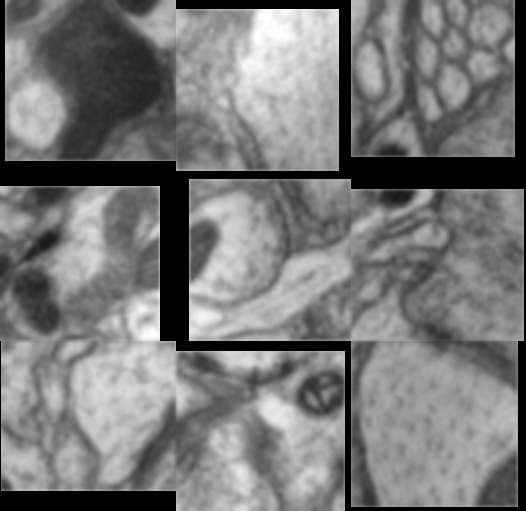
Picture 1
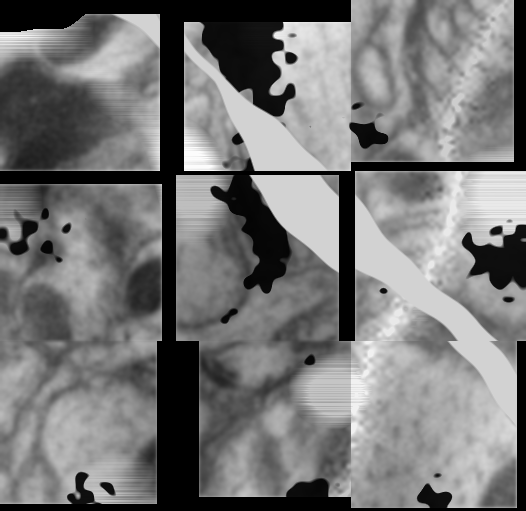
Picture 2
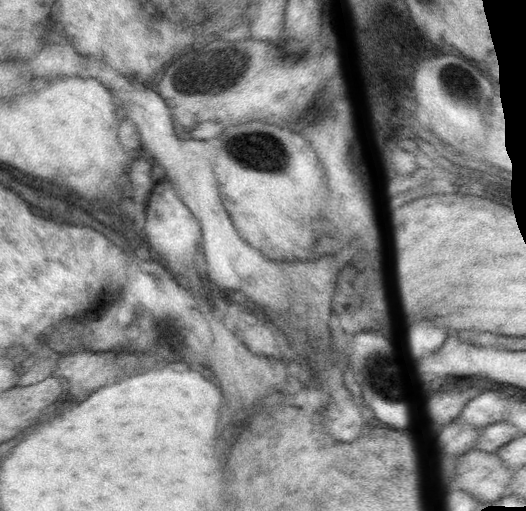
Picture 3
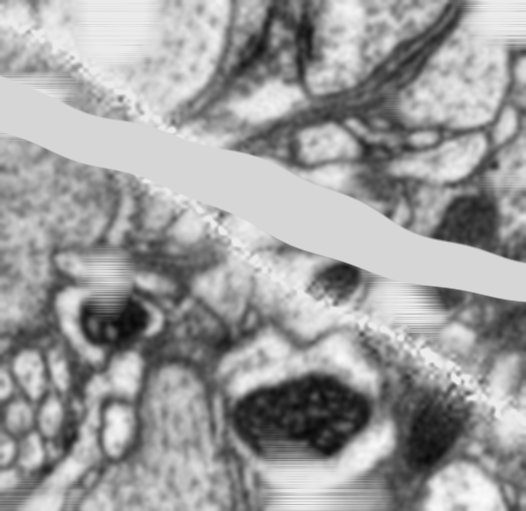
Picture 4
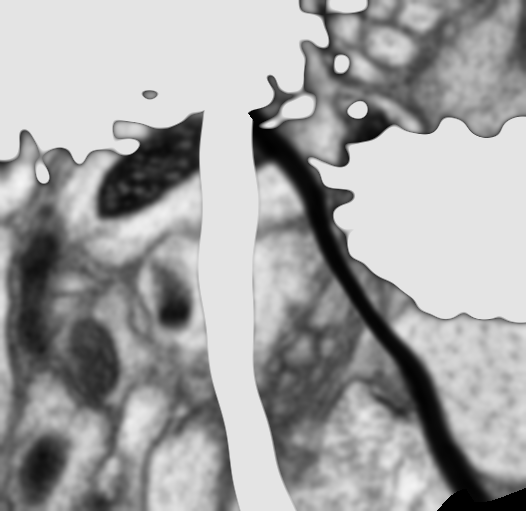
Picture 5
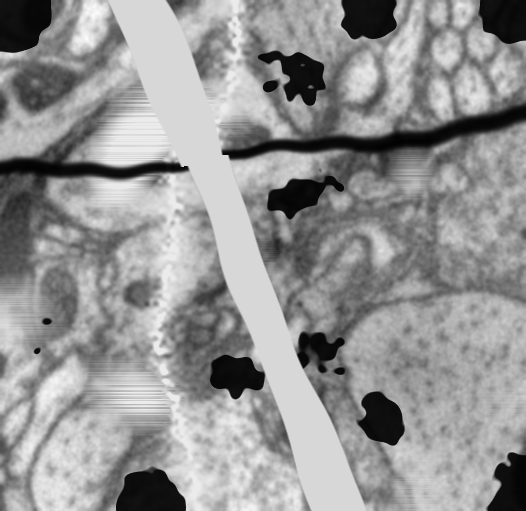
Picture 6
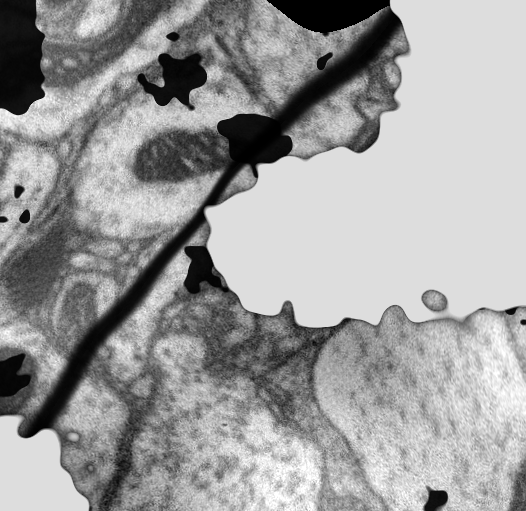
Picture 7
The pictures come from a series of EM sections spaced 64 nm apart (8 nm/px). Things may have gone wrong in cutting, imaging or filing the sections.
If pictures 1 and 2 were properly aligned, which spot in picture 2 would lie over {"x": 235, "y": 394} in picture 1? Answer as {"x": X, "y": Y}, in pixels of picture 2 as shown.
{"x": 247, "y": 409}

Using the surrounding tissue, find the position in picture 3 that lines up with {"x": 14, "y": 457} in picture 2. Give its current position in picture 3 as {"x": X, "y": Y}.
{"x": 51, "y": 56}

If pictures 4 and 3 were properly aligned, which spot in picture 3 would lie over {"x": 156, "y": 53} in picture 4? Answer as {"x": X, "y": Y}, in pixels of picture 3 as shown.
{"x": 179, "y": 423}

